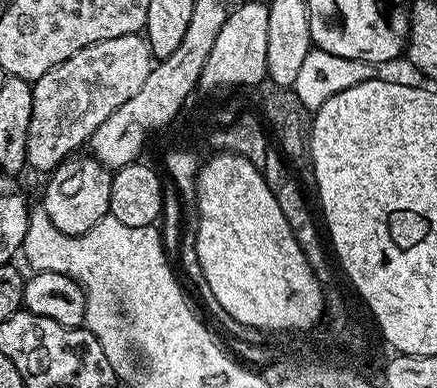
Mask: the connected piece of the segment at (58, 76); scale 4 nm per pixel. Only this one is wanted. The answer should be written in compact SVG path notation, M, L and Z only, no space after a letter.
M133 33L92 43L92 47L84 47L84 51L76 51L72 59L64 59L64 63L52 67L48 75L40 75L40 79L33 82L27 166L43 175L53 173L59 163L89 142L92 131L96 131L116 107L124 107L124 103L140 91L151 68L152 54L145 36Z

